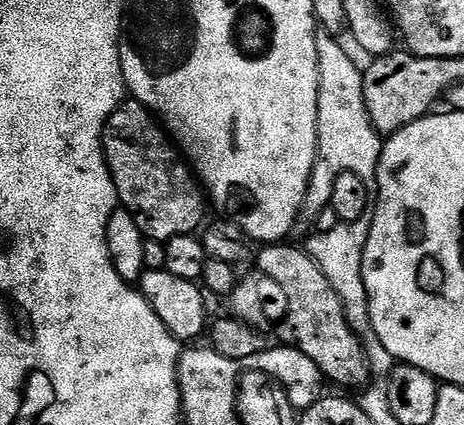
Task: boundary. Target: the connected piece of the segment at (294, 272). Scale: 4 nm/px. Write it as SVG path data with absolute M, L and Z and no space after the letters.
M280 242L260 247L260 252L259 249L257 252L258 271L272 276L285 289L288 308L286 343L309 354L328 381L336 380L347 388L370 385L373 371L369 352L365 346L363 349L359 341L360 333L353 329L347 319L342 298L314 257L299 248L294 248L291 242Z

